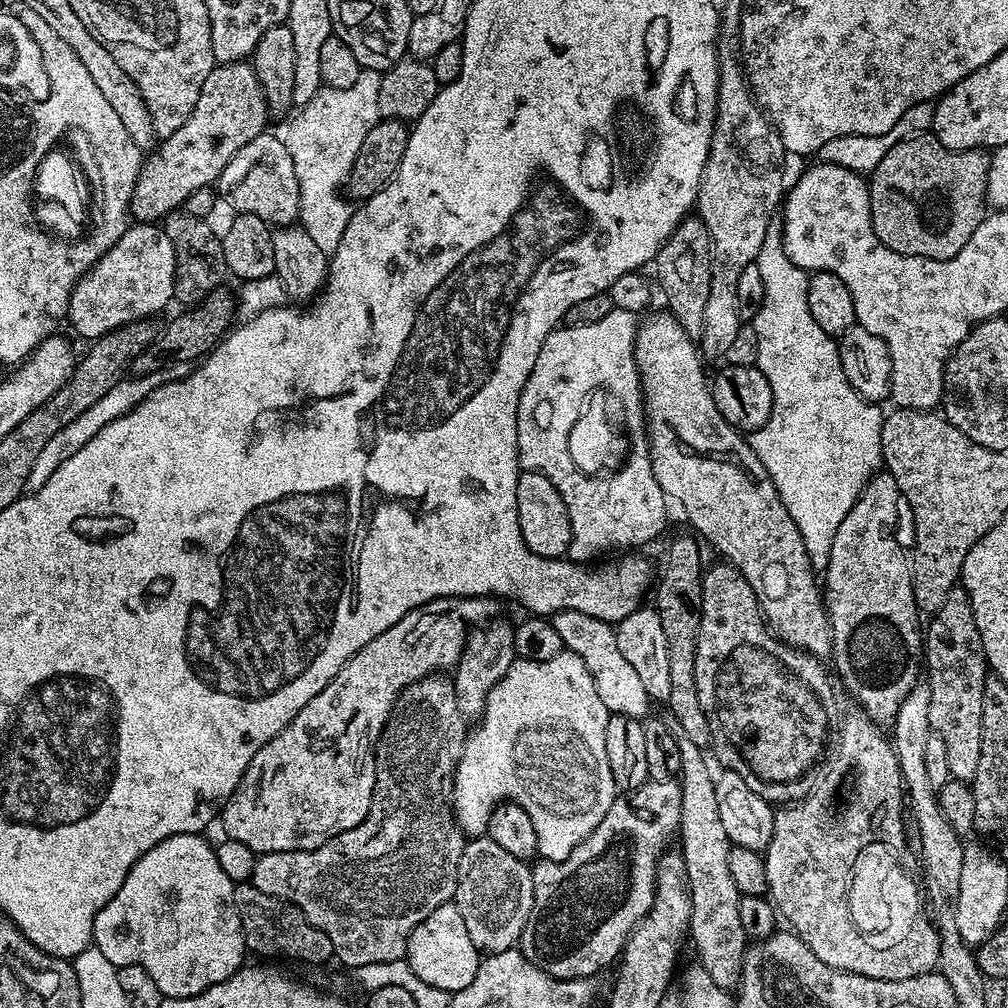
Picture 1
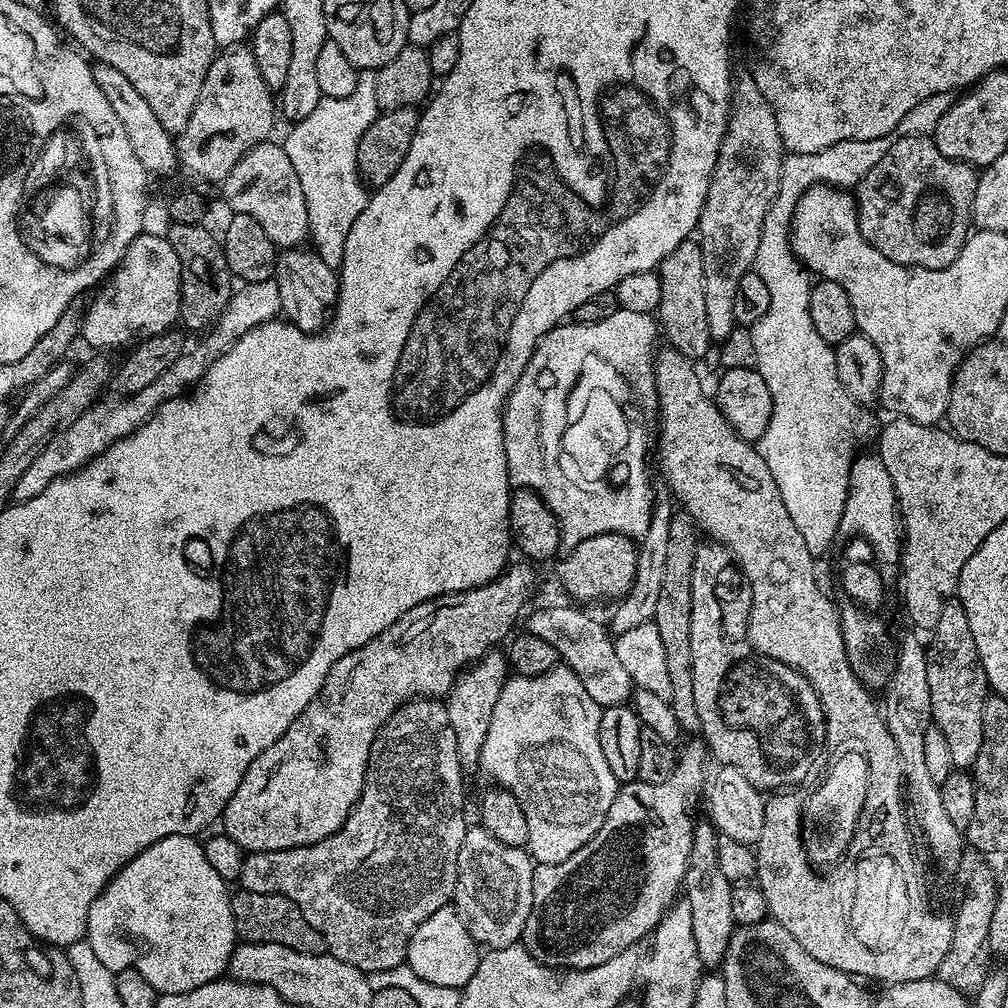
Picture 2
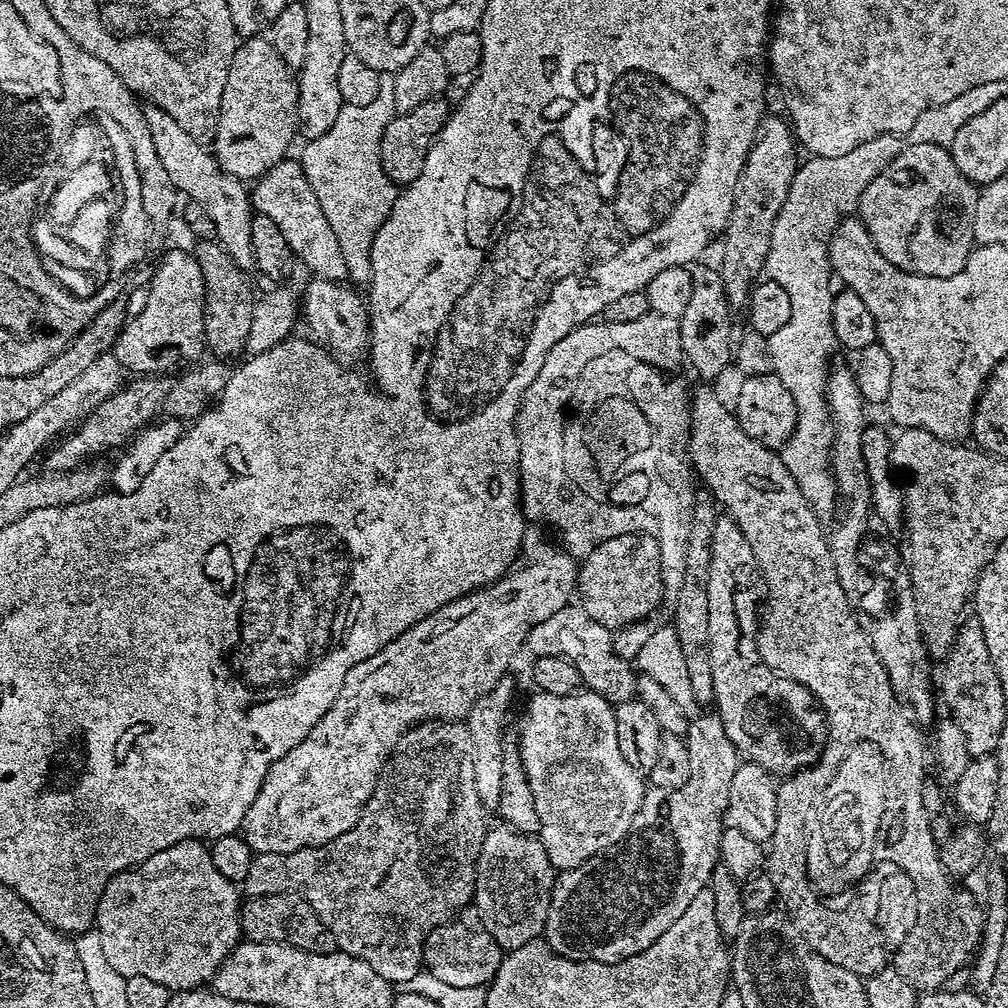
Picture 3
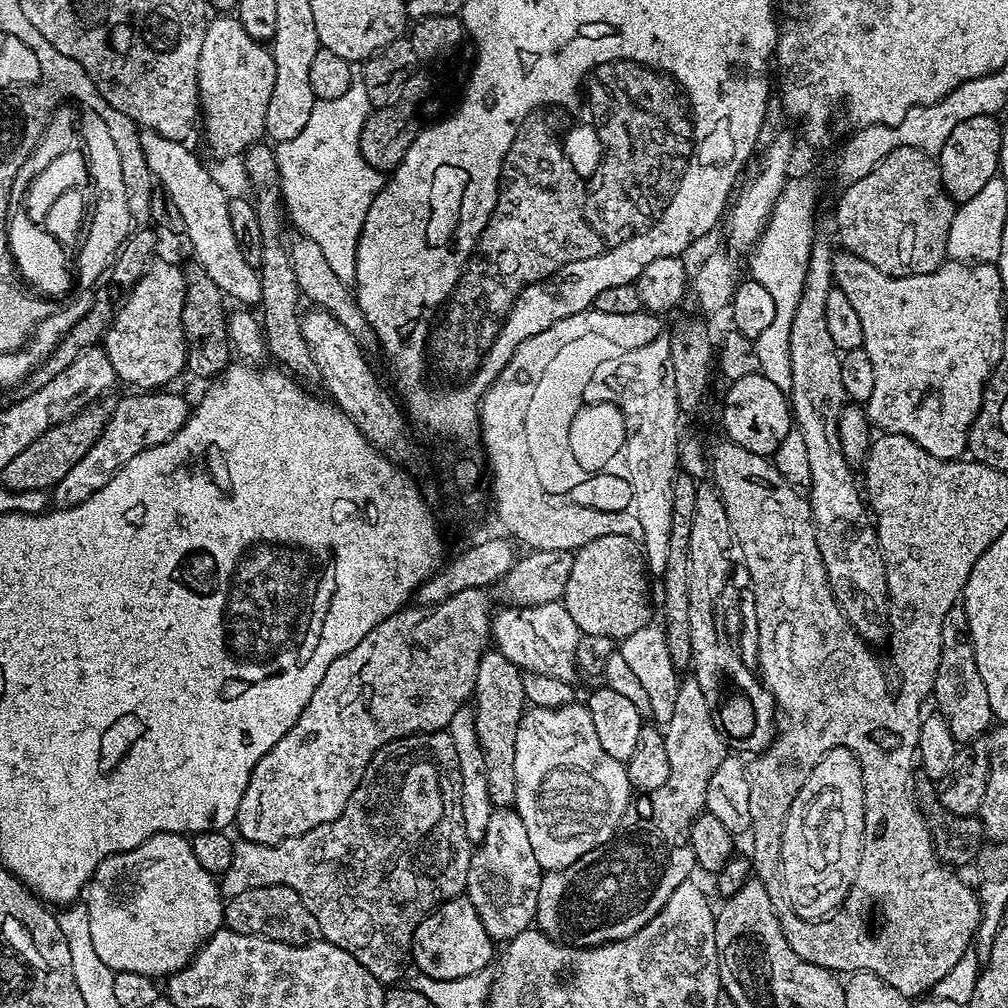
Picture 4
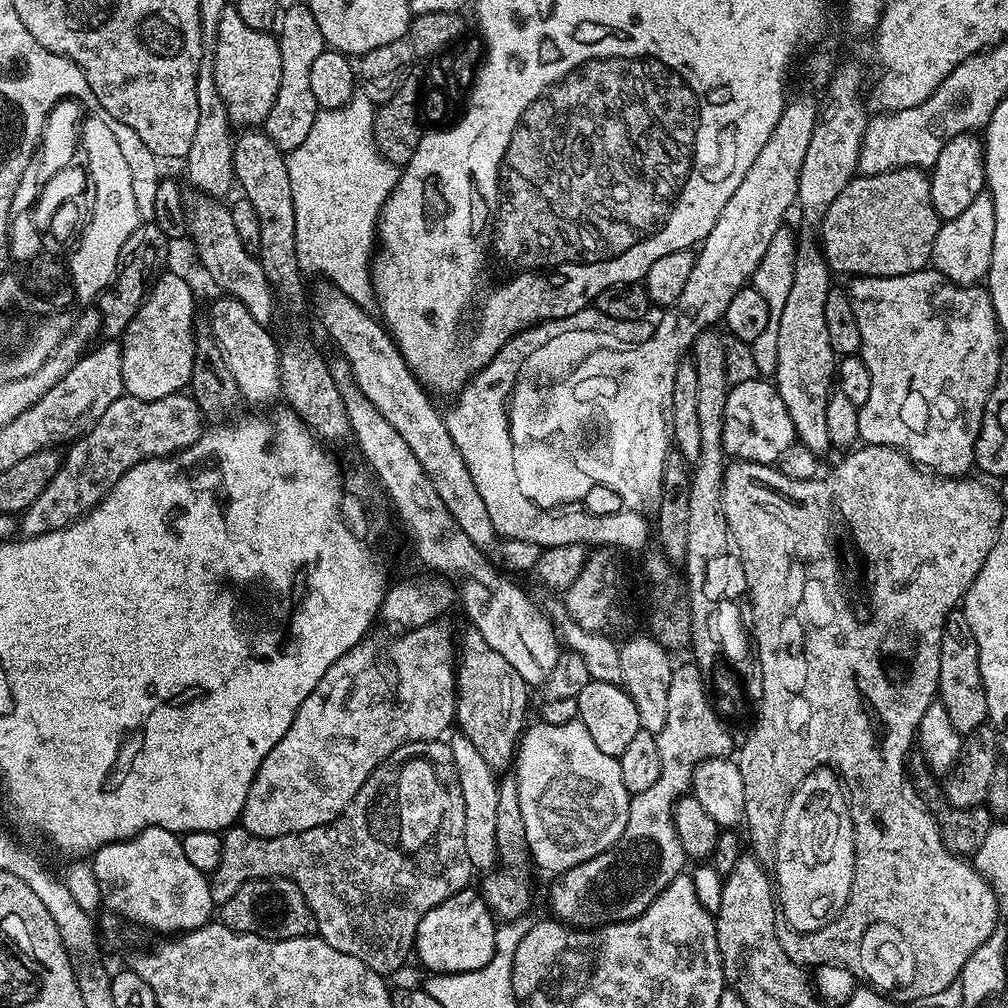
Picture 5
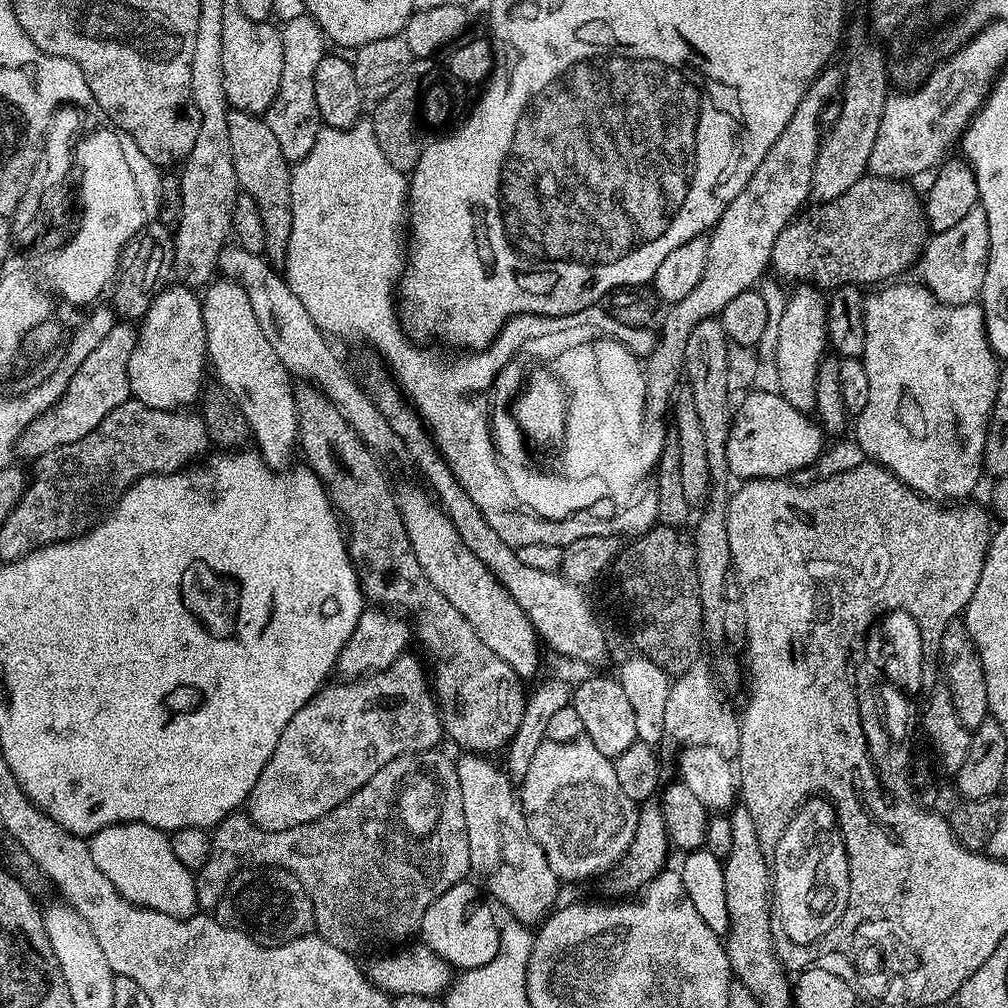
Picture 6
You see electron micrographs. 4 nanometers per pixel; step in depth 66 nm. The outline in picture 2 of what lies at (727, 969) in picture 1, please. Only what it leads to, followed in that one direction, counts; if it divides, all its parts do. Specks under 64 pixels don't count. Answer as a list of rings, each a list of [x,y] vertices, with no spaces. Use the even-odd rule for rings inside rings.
[[[697,823],[692,830],[692,849],[688,859],[688,869],[684,875],[682,892],[690,902],[690,918],[694,918],[694,943],[698,946],[698,958],[705,969],[712,970],[715,966],[723,965],[724,955],[730,946],[730,938],[734,929],[737,927],[734,914],[731,913],[730,898],[734,887],[733,881],[726,878],[720,869],[720,846],[721,841],[718,839],[718,833],[711,823]]]

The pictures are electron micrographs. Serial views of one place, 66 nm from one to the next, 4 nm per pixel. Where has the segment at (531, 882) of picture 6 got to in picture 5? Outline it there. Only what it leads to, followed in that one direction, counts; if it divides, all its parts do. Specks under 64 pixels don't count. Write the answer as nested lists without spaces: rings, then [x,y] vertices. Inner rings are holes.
[[[456,734],[451,737],[452,757],[458,774],[458,786],[462,786],[462,802],[466,814],[464,837],[466,838],[466,854],[470,854],[473,869],[488,870],[497,863],[496,819],[498,818],[498,776],[490,766],[486,766],[486,758],[478,754],[474,742],[470,738]]]

